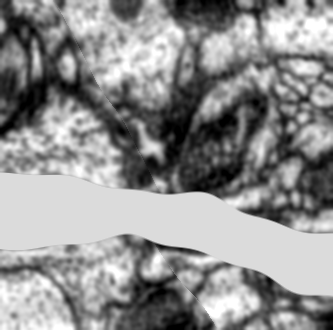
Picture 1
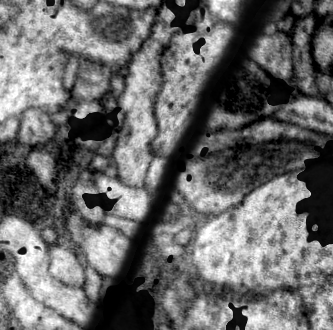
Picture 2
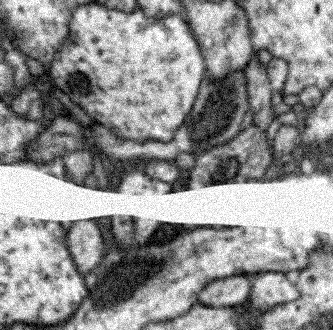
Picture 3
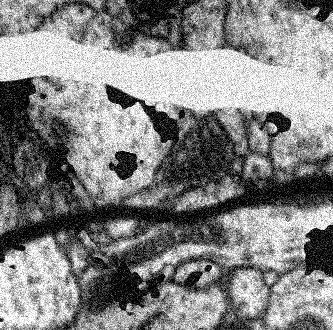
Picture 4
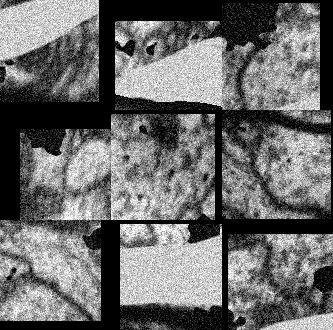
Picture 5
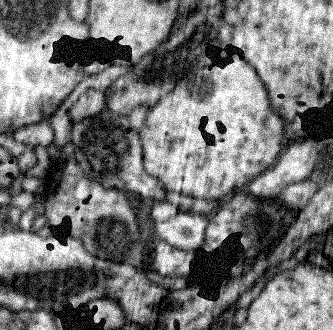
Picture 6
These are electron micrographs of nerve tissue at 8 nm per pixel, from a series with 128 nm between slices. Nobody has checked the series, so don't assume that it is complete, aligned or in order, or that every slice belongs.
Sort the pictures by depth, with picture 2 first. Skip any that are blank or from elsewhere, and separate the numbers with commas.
2, 5, 3, 4, 6, 1

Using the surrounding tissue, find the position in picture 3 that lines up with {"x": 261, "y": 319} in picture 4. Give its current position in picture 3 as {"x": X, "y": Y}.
{"x": 285, "y": 324}

